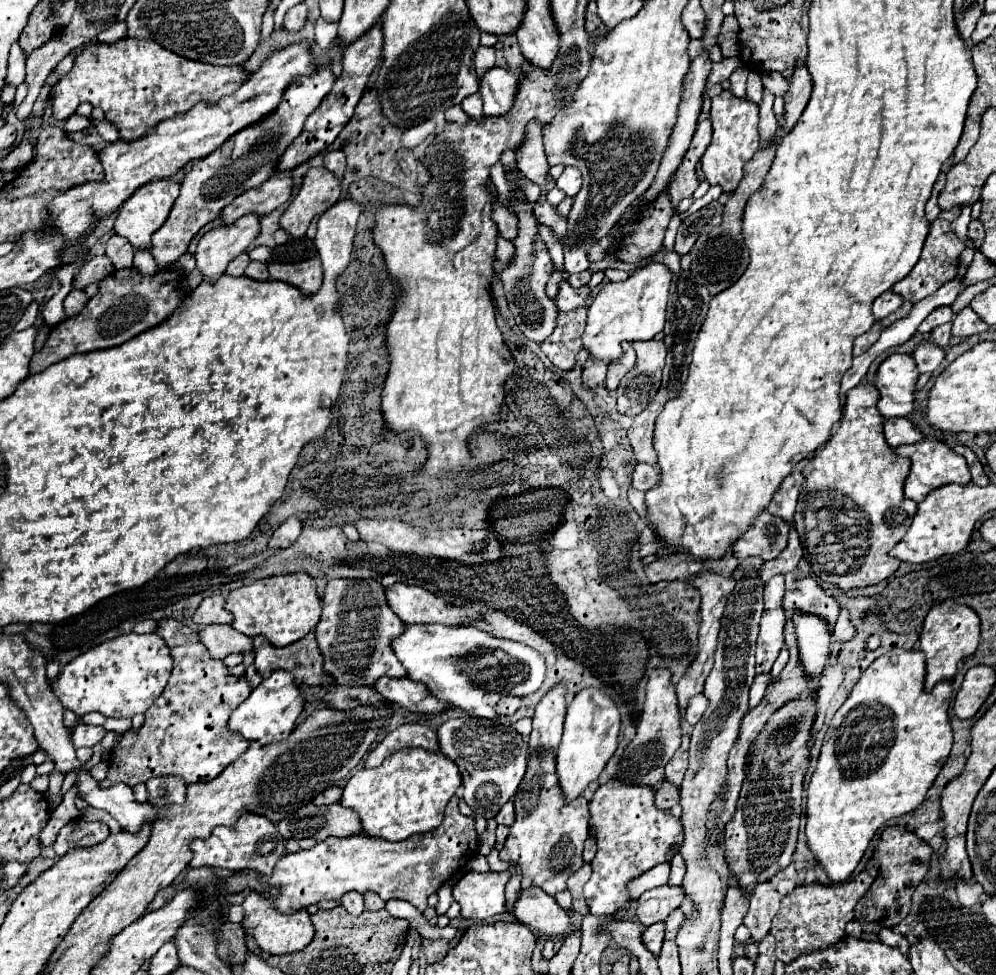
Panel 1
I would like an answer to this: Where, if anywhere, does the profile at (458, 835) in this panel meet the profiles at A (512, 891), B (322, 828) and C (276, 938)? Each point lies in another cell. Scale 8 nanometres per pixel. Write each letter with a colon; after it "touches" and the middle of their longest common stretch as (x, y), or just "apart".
A: apart
B: touches (340, 837)
C: touches (276, 908)

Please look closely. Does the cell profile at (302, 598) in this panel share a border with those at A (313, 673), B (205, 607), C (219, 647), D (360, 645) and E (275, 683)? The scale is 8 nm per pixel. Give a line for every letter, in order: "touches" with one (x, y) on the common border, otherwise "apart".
A: touches (282, 646)
B: touches (228, 610)
C: touches (239, 631)
D: touches (322, 608)
E: apart

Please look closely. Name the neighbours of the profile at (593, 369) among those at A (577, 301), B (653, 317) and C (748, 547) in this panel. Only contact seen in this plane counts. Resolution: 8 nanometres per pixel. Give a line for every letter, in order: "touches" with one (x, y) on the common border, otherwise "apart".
A: apart
B: touches (599, 359)
C: apart

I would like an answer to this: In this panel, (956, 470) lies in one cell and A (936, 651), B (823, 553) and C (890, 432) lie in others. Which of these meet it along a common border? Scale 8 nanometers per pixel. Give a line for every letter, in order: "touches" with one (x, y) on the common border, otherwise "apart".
A: apart
B: touches (906, 476)
C: touches (910, 443)

